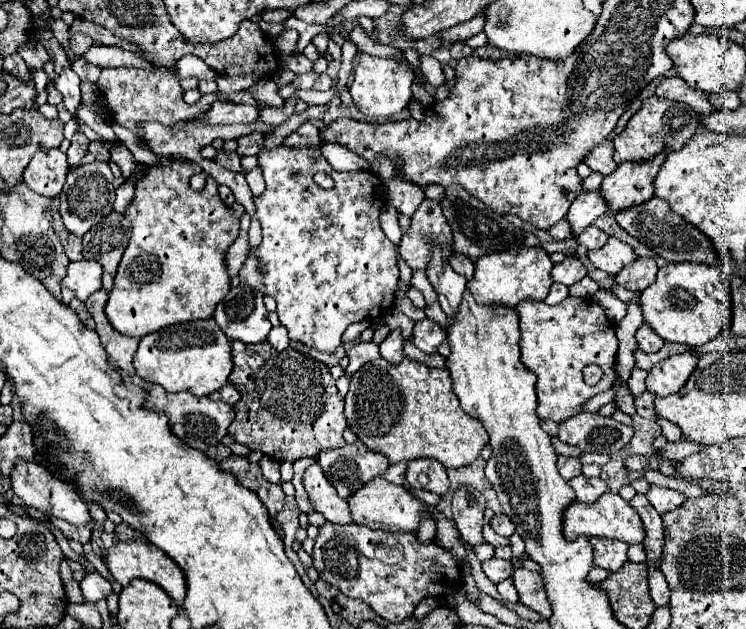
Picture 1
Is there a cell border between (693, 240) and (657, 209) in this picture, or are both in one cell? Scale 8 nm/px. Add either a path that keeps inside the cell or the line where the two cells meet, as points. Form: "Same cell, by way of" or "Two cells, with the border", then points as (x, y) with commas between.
Same cell, by way of (669, 229)

